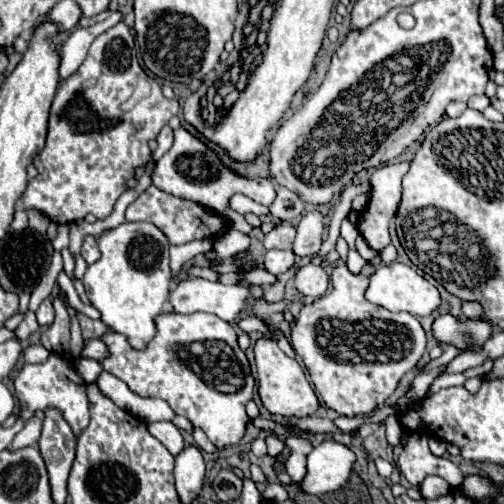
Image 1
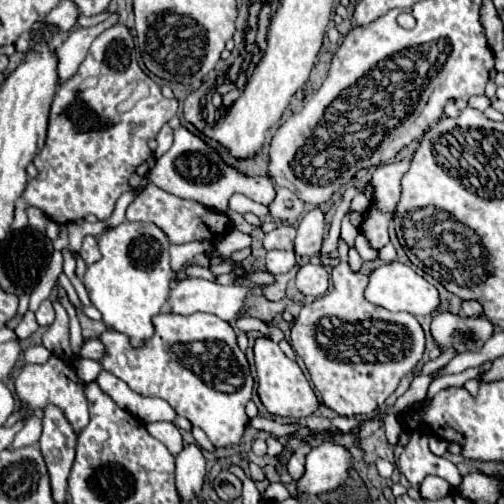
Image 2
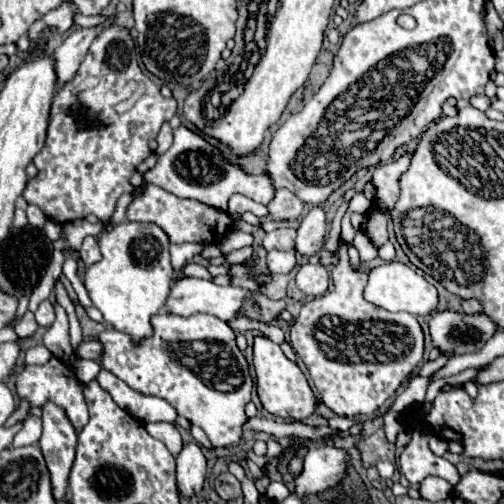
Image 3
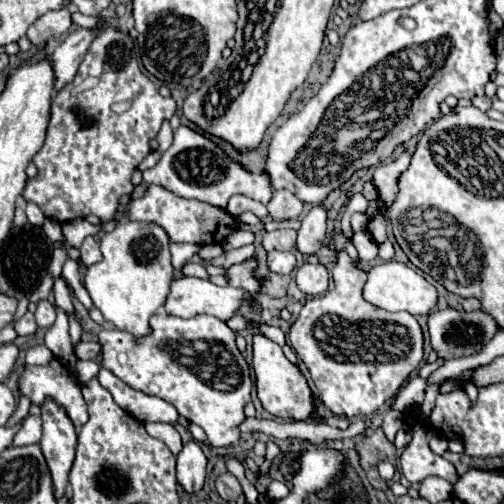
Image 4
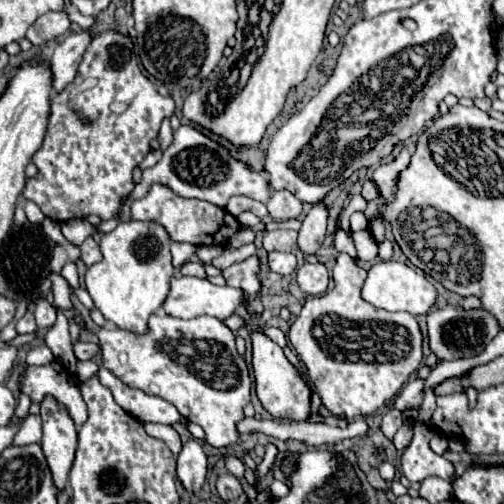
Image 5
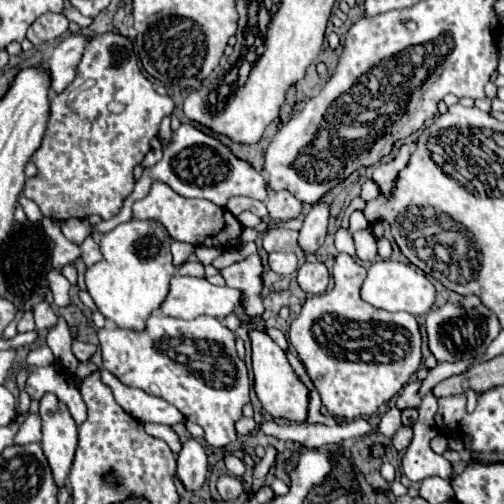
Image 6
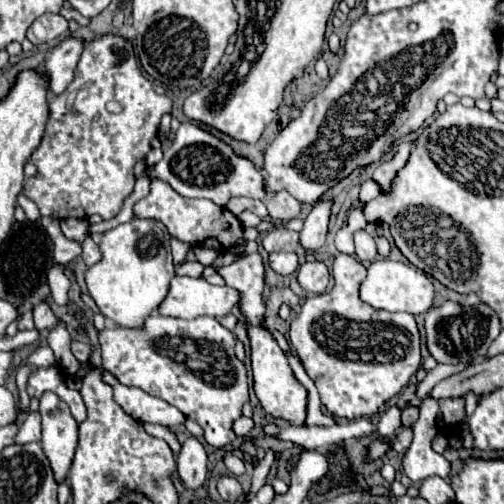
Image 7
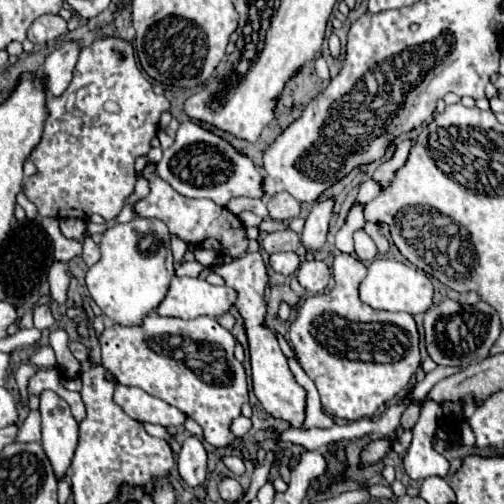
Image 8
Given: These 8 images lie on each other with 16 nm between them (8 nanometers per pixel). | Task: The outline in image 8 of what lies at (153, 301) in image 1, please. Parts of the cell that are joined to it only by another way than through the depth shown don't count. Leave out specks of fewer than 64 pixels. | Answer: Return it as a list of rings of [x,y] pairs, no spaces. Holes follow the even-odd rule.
[[[134,218],[102,234],[102,258],[86,272],[86,286],[102,314],[120,326],[140,326],[142,320],[164,300],[174,276],[170,232],[164,222]]]

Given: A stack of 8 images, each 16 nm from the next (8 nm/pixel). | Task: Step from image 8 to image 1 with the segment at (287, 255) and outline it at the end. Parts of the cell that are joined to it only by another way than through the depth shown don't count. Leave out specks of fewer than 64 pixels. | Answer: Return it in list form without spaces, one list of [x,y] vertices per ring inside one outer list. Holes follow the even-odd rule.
[[[268,250],[264,258],[264,268],[270,274],[288,272],[294,266],[294,252],[292,250]]]

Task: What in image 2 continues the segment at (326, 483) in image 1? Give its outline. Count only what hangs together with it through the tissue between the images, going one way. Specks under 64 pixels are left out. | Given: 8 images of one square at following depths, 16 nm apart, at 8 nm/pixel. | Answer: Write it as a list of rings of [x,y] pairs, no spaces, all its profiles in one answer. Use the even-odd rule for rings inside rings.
[[[326,440],[306,456],[306,472],[296,481],[299,494],[321,495],[342,486],[349,475],[354,456],[348,448]],[[308,484],[318,484],[308,488]]]

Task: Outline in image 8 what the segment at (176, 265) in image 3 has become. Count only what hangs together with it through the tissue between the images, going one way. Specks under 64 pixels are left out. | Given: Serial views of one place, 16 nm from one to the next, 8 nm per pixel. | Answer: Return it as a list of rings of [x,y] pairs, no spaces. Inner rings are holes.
[[[172,236],[172,254],[174,254],[174,262],[182,262],[186,250],[188,250],[188,244],[182,242],[180,238]]]

